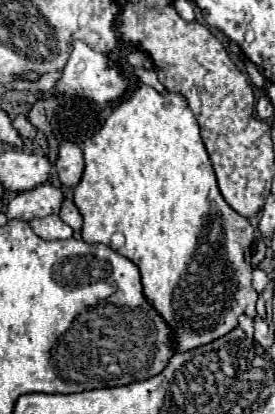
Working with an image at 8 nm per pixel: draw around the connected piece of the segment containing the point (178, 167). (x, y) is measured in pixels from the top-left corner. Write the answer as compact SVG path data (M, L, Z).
M139 83L137 91L133 91L129 97L121 99L119 107L107 117L103 129L99 129L99 133L95 133L95 137L91 137L89 141L85 141L83 153L85 153L85 171L83 171L81 183L73 189L75 205L79 209L79 213L83 215L81 237L87 243L105 243L105 245L109 245L109 239L111 239L113 233L123 233L125 245L121 249L117 249L117 253L121 253L123 257L127 257L129 261L133 261L139 267L141 283L143 283L143 295L153 305L153 309L163 317L163 321L171 327L171 331L173 331L171 337L175 339L175 351L183 353L183 351L189 351L189 349L197 349L201 345L207 345L207 343L211 343L211 341L227 335L229 331L233 331L237 327L237 319L243 313L249 315L251 319L257 317L255 301L257 301L259 295L251 287L251 271L253 271L253 267L251 267L251 245L253 245L253 239L255 239L255 231L253 231L249 219L247 217L241 217L223 199L223 195L221 195L221 191L217 187L215 171L211 167L209 155L207 155L205 145L201 141L201 135L199 135L197 119L187 109L187 103L183 101L181 95L169 93L169 91L157 93L153 87Z

